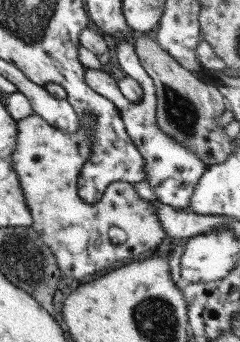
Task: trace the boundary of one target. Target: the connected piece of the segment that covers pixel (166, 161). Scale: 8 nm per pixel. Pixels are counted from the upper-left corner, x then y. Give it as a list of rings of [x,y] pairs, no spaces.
[[[118,40],[115,50],[116,61],[118,61],[121,71],[125,76],[131,77],[136,81],[139,90],[142,92],[140,99],[136,103],[132,103],[131,100],[126,99],[121,94],[118,81],[114,80],[101,69],[85,68],[83,71],[83,80],[92,91],[99,93],[116,106],[127,136],[144,158],[144,180],[146,180],[146,183],[148,183],[152,191],[156,194],[157,201],[164,205],[169,205],[174,209],[189,211],[187,205],[189,204],[194,186],[208,166],[194,152],[191,152],[185,145],[179,144],[171,137],[168,137],[156,125],[156,94],[154,84],[139,64],[131,40]]]

